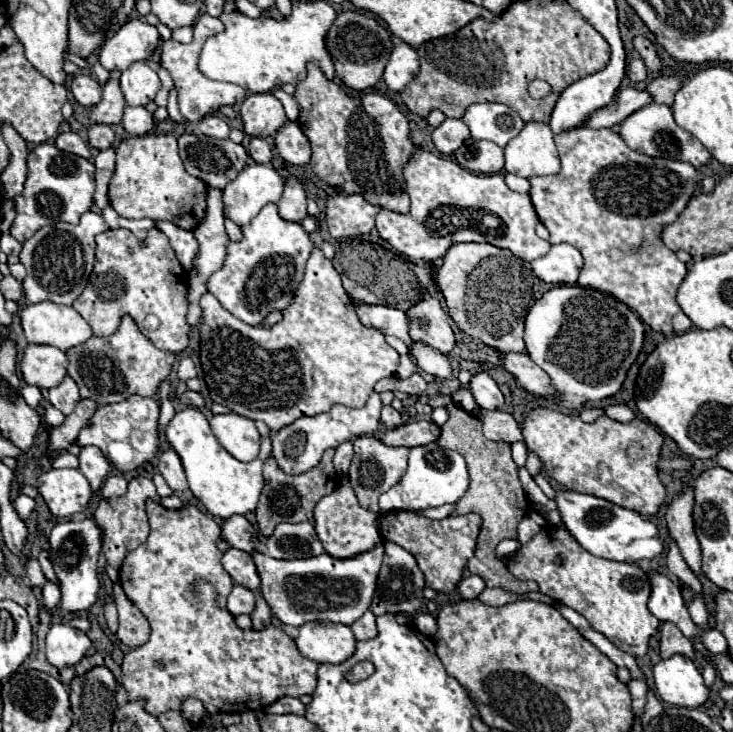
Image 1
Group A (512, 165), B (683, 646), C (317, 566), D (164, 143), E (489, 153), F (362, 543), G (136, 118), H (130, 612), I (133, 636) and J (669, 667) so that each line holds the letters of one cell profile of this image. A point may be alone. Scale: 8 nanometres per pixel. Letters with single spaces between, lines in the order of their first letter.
A
B
C
D
E
F
G
H I
J

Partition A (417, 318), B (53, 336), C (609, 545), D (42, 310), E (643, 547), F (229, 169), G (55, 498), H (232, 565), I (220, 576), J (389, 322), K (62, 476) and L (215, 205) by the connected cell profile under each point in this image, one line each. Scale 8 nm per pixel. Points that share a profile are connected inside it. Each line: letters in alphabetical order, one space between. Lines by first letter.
A
B D
C E
F
G K
H
I
J
L

